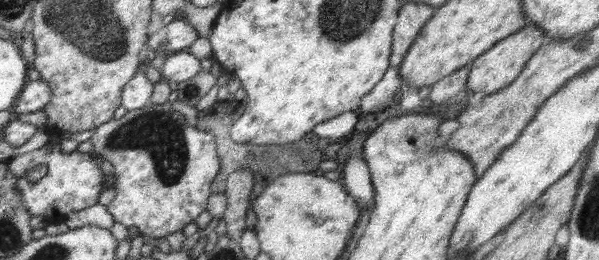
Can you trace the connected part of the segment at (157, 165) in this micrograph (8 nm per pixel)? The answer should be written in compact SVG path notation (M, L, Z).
M170 102L147 104L128 111L120 119L105 122L95 128L89 141L92 144L90 153L108 160L114 166L112 186L116 195L105 207L115 222L121 222L128 227L137 226L143 236L158 239L182 231L189 222L207 210L212 181L222 170L218 140L214 132L188 126L184 122L184 116L172 109Z

